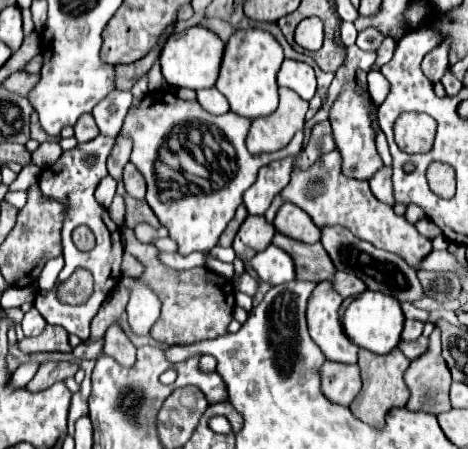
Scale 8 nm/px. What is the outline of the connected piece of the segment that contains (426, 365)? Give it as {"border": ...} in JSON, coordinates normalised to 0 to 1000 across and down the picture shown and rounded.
{"border":[[[927,735],[919,748],[919,771],[902,797],[880,802],[863,846],[876,864],[872,913],[906,913],[919,922],[940,922],[962,913],[957,869],[966,855],[962,824],[940,793],[940,739]]]}

